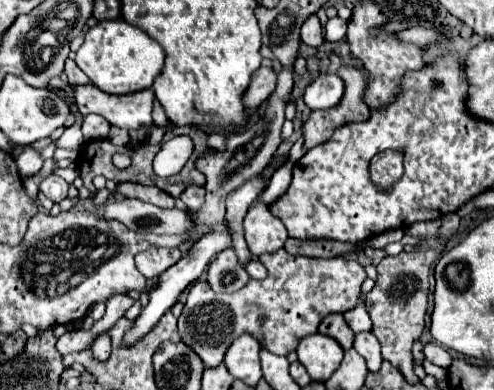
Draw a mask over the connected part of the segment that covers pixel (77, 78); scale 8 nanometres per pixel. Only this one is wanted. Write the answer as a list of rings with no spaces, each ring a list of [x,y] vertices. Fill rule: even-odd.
[[[72,58],[66,60],[66,66],[64,66],[64,74],[68,76],[68,84],[70,86],[80,86],[80,84],[90,84],[88,76],[76,66],[76,62]]]

